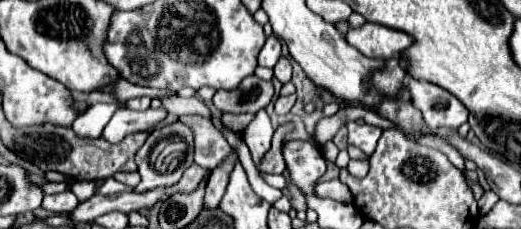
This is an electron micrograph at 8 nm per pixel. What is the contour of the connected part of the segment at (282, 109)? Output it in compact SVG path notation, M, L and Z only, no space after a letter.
M296 94L280 96L275 102L275 110L282 115L288 114L288 112L290 112L290 108L294 106L295 102Z

